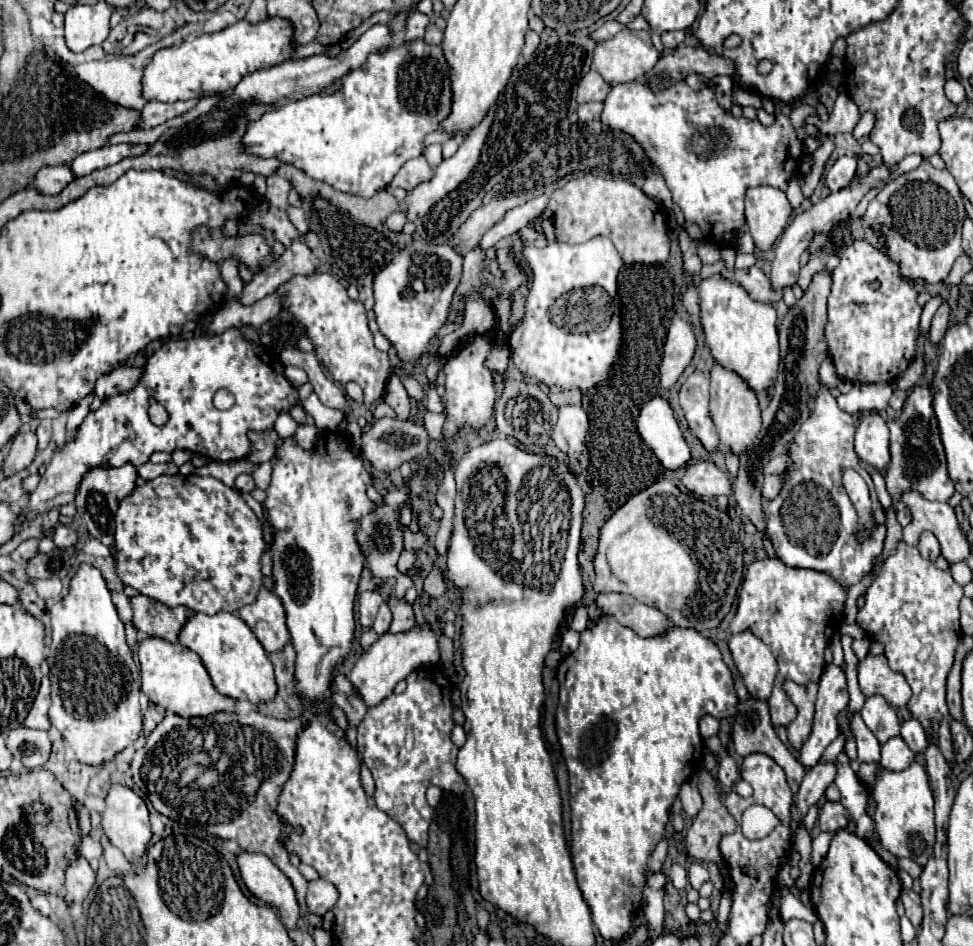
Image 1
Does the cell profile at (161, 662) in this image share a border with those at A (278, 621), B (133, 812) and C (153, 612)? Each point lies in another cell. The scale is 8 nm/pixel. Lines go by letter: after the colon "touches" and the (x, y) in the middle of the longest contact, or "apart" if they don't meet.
A: apart
B: apart
C: touches (160, 638)

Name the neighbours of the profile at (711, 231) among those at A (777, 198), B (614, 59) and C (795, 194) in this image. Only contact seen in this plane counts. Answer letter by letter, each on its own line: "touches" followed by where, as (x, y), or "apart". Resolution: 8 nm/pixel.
A: touches (753, 187)
B: touches (625, 82)
C: touches (789, 181)

